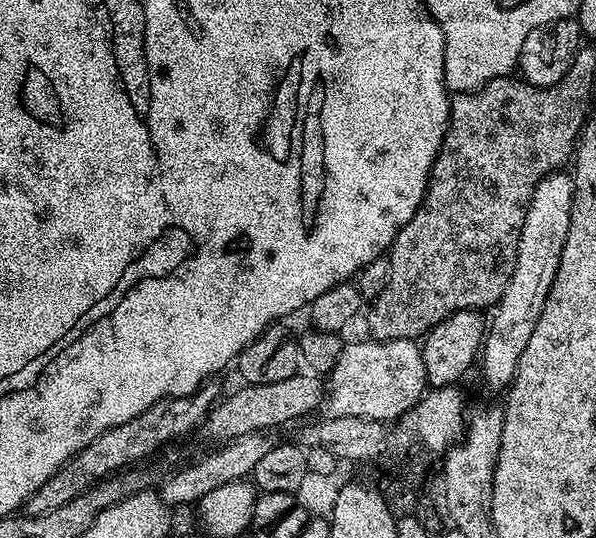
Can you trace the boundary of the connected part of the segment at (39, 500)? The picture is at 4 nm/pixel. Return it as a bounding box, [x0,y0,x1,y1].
[24,381,222,516]

